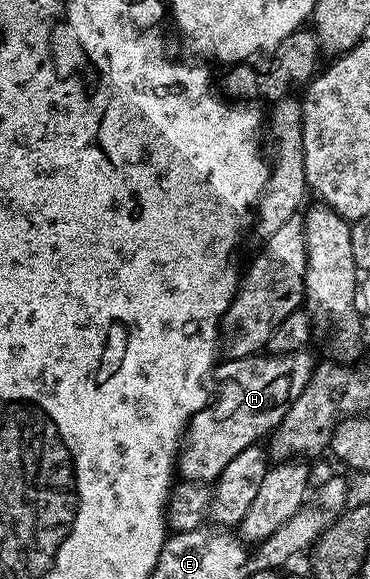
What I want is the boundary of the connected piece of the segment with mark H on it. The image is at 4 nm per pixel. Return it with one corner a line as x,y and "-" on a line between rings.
308,350
238,356
225,361
214,369
216,401
193,414
184,433
178,472
185,480
215,482
234,457
279,426
317,366

